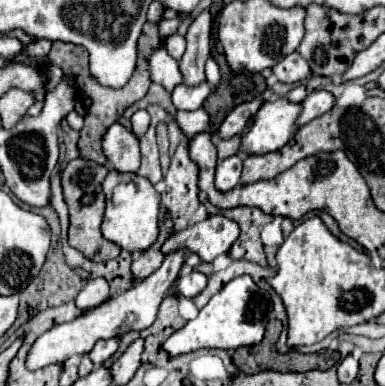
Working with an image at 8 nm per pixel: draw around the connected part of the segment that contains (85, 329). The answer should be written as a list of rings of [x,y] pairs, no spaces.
[[[179,248],[179,250],[171,252],[171,254],[167,254],[159,270],[155,270],[151,276],[147,276],[145,280],[137,282],[135,286],[131,286],[129,290],[125,290],[117,298],[111,298],[111,300],[103,302],[101,306],[97,306],[95,310],[85,312],[85,314],[81,314],[79,318],[75,318],[71,322],[57,324],[51,330],[47,330],[45,334],[41,334],[35,340],[35,344],[31,346],[29,354],[27,354],[27,360],[25,360],[27,370],[39,370],[39,368],[45,368],[45,366],[51,366],[51,364],[61,364],[61,362],[65,362],[71,356],[89,354],[97,340],[107,340],[107,338],[123,336],[125,332],[131,332],[131,330],[149,328],[155,322],[155,316],[157,316],[161,300],[165,298],[167,290],[177,280],[179,270],[185,264],[187,254],[189,254],[187,248]]]

